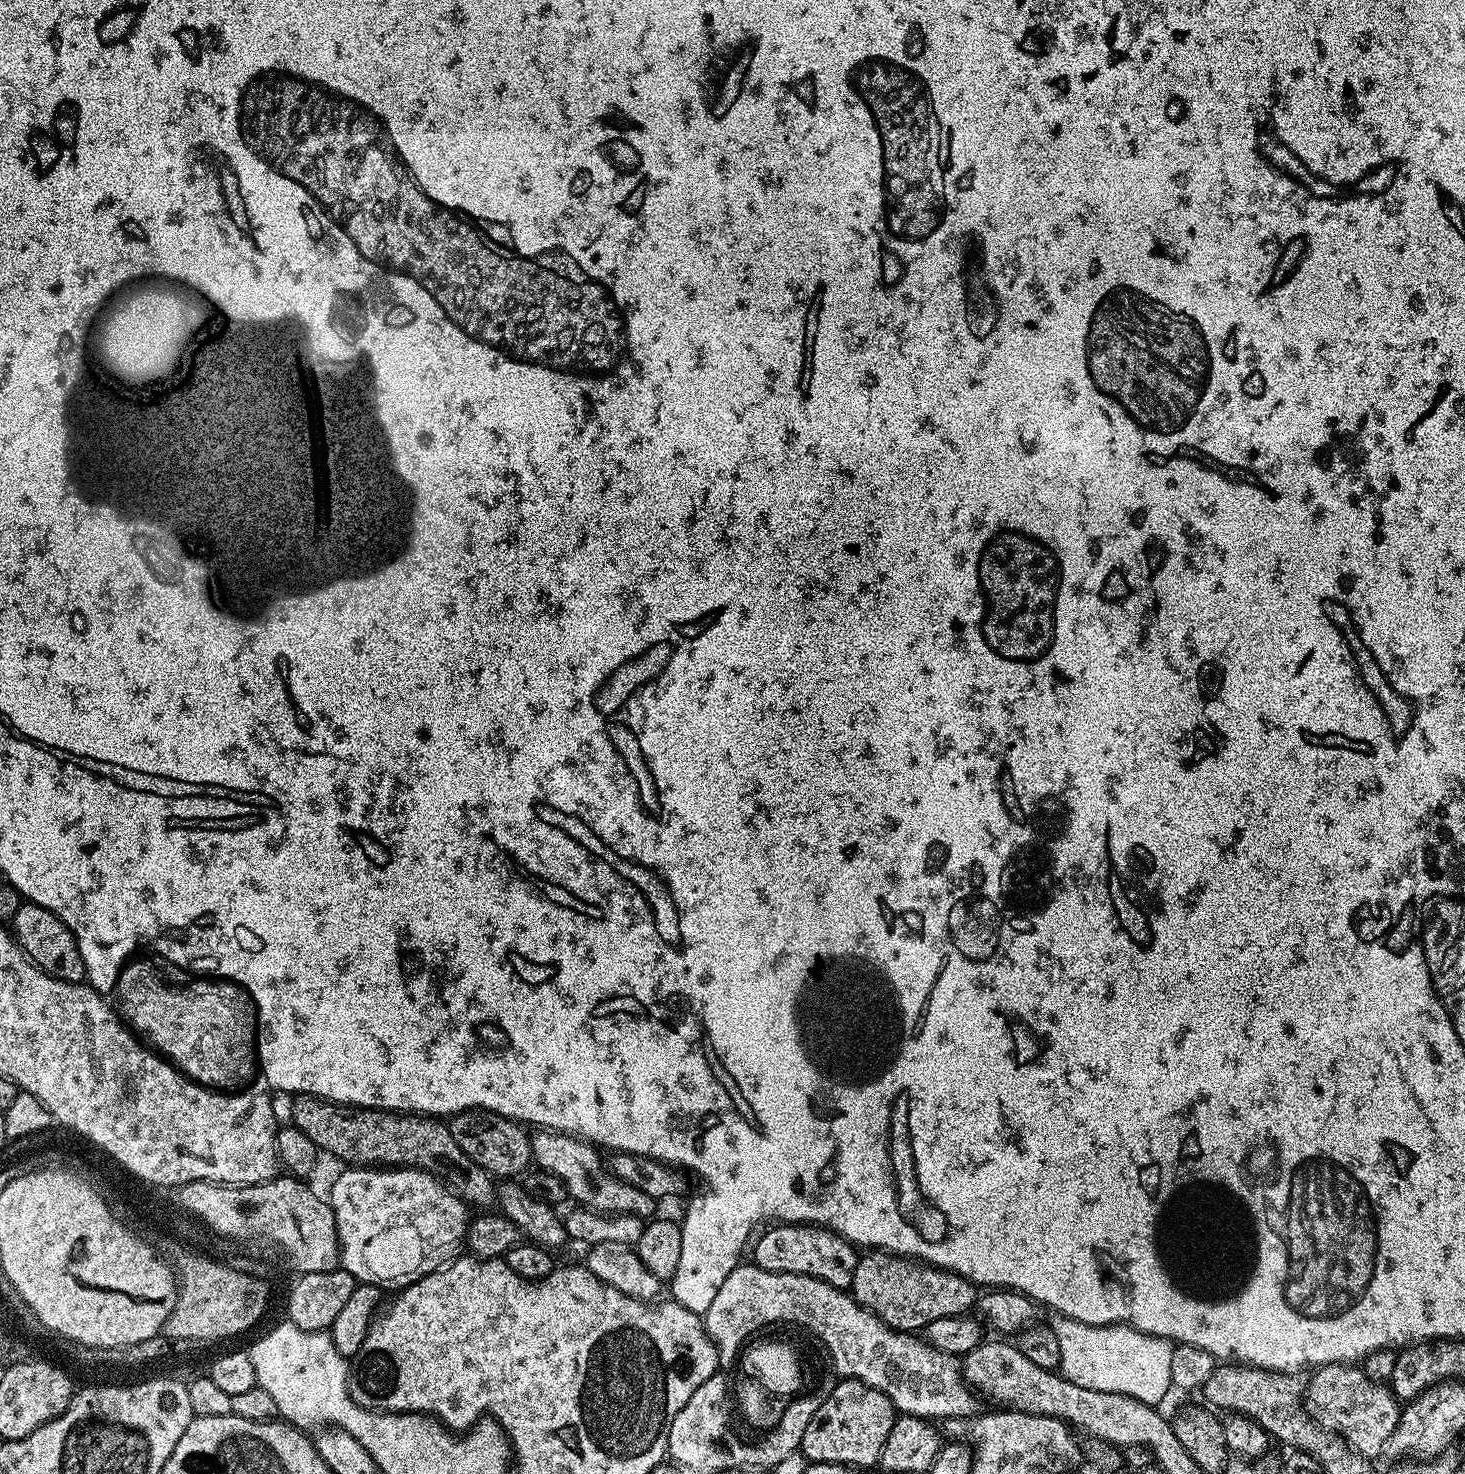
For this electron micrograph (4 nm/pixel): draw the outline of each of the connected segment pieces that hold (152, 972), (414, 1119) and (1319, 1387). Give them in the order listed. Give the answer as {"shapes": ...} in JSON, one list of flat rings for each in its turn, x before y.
{"shapes":[[[146,946,136,947,131,956,128,957,125,965,120,970,120,976,116,979,114,989,115,1007,118,1009,118,1015,149,1048,160,1053,169,1064,173,1064,178,1071,183,1072,188,1079,193,1080,204,1088,213,1090,244,1090,258,1080,260,1076,261,1054,259,1053,259,1031,261,1030,256,1013,256,1005,251,1003,245,995,245,990,241,984,236,984,234,978,223,976,222,974,204,974,196,970,191,970,187,965,177,959,172,950,161,950,160,947]],[[296,1096,292,1104,291,1123,321,1153,329,1152,348,1166,399,1166,431,1172,447,1182,465,1204,476,1210,488,1210,497,1203,498,1188,493,1177,463,1153,449,1125,436,1118,415,1114,379,1112,376,1108,350,1108,331,1104,317,1096]],[[1355,1363,1327,1364,1322,1368,1315,1369,1311,1376,1312,1382,1310,1380,1306,1386,1306,1411,1309,1417,1312,1417,1317,1425,1327,1425,1359,1456,1376,1458,1379,1452,1383,1453,1387,1449,1390,1434,1394,1434,1394,1430,1400,1425,1402,1411,1401,1401,1397,1400,1391,1387,1387,1383,1372,1381,1364,1372,1363,1367,1357,1366]]]}

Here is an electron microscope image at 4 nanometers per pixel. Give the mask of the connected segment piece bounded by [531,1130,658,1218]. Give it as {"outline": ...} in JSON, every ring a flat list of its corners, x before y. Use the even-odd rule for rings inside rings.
{"outline":[[540,1130,531,1137,532,1159,535,1167,542,1172,549,1172,558,1177,564,1183,569,1197,581,1209,588,1209,601,1214,614,1212,619,1216,639,1216,652,1218,657,1215,657,1201,652,1200,642,1190,634,1190,626,1182,622,1182,617,1176,606,1170,605,1161,600,1160,601,1153,597,1145,589,1144,586,1140,580,1140,576,1136,565,1136,562,1132]]}

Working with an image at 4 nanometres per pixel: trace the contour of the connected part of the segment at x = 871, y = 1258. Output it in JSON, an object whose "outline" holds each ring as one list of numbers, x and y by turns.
{"outline":[[879,1250,869,1251,857,1259,850,1294,886,1327,909,1334,919,1333,930,1322,938,1322,938,1318,971,1313,978,1304,977,1285,966,1277]]}

